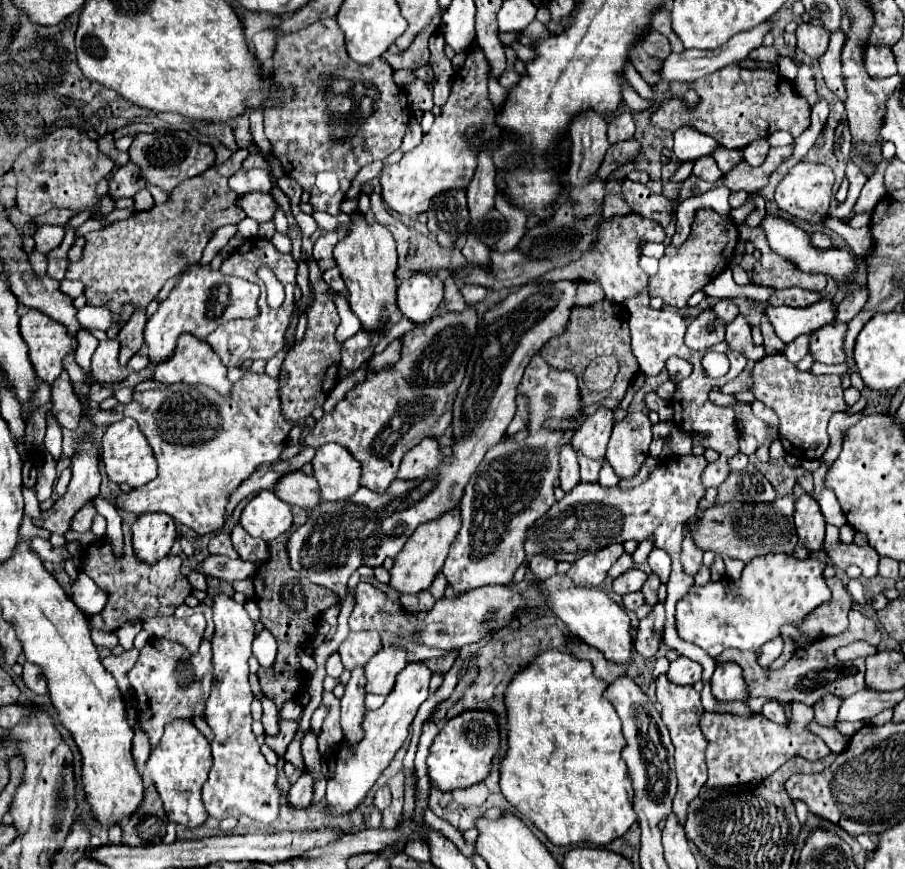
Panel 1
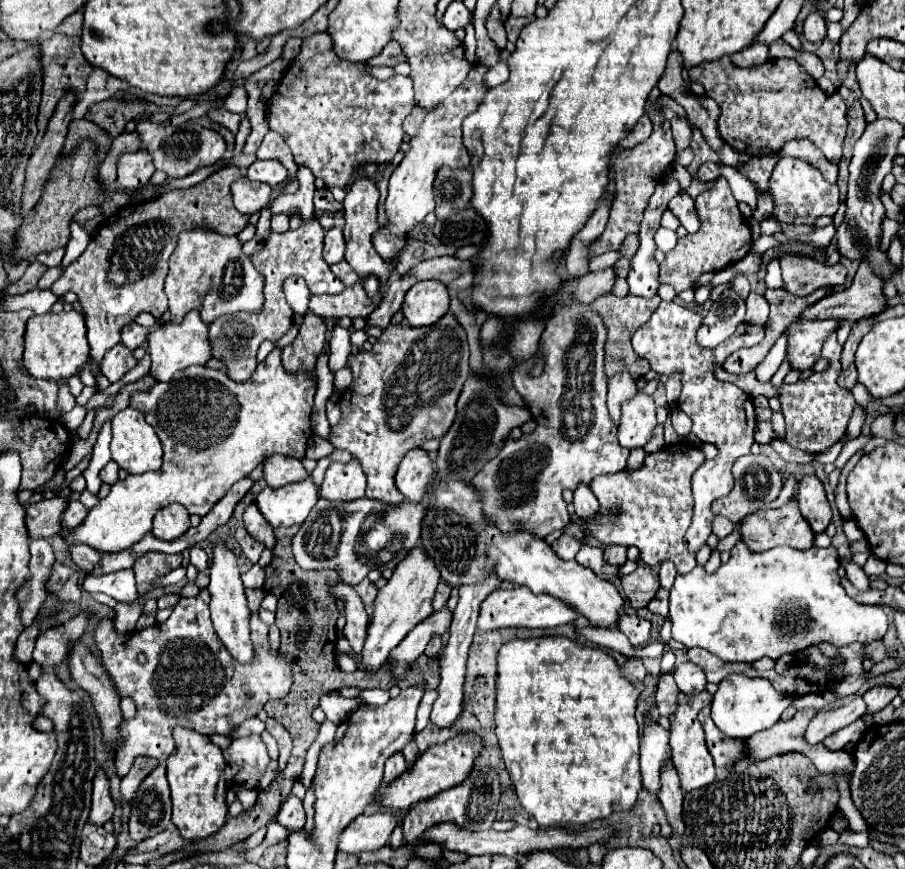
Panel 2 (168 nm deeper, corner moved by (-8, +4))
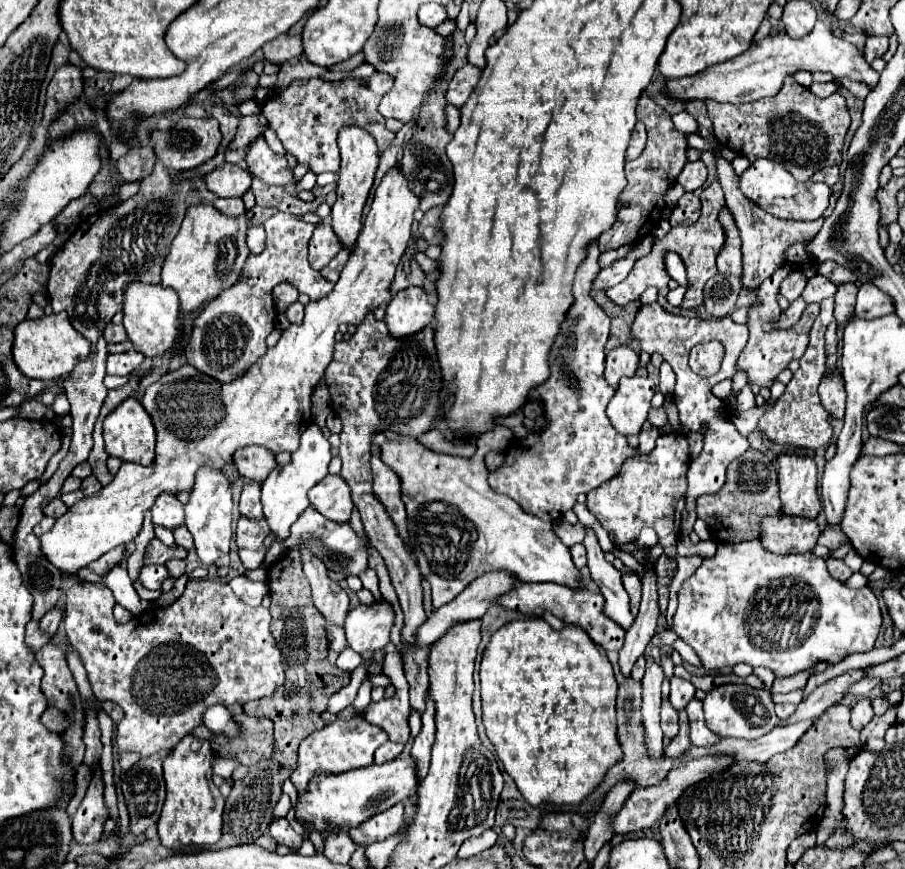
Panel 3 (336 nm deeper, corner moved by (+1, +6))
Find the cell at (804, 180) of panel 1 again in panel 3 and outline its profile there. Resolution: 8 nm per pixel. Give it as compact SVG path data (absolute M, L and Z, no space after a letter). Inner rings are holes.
M767 158L755 160L741 176L739 176L739 190L745 198L755 202L759 208L769 212L781 220L817 220L829 206L831 188L823 182L797 182L781 164L771 162Z

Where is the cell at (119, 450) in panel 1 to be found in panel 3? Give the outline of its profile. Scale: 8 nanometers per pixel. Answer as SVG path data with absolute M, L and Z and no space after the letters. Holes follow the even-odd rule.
M137 398L125 400L123 404L119 404L119 408L115 408L115 412L111 412L103 420L103 438L107 454L119 456L123 462L137 462L147 466L155 460L155 426Z

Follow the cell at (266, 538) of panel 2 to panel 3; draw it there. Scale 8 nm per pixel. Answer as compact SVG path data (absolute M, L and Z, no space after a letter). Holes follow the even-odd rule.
M249 482L243 486L243 492L241 492L241 502L239 502L239 510L241 514L245 516L251 516L251 518L261 518L263 512L261 512L261 484L259 482Z

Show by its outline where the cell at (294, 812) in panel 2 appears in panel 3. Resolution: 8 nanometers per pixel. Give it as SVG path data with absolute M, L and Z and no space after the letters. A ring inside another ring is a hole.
M281 818L281 820L273 822L273 824L269 826L269 834L271 834L279 844L289 846L293 852L295 852L295 850L299 850L299 846L303 844L303 836L301 836L301 834L297 834L285 818Z

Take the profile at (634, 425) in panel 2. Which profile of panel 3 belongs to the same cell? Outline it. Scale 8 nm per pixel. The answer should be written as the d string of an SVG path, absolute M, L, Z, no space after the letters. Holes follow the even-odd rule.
M623 378L607 408L611 424L615 424L615 428L625 436L639 434L643 422L647 420L653 394L655 382L651 378Z

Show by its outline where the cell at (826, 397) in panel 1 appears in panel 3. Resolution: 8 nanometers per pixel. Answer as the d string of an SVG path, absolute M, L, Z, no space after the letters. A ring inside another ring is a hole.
M825 298L821 302L821 312L819 312L819 316L813 322L813 328L810 330L809 350L801 356L799 370L793 374L791 382L787 384L785 394L777 400L777 404L769 410L769 414L759 420L759 430L767 438L771 438L773 442L797 444L797 446L817 450L817 448L825 446L833 436L831 416L827 416L825 408L821 406L819 394L817 394L819 382L825 374L825 330L831 322L833 322L833 298Z

